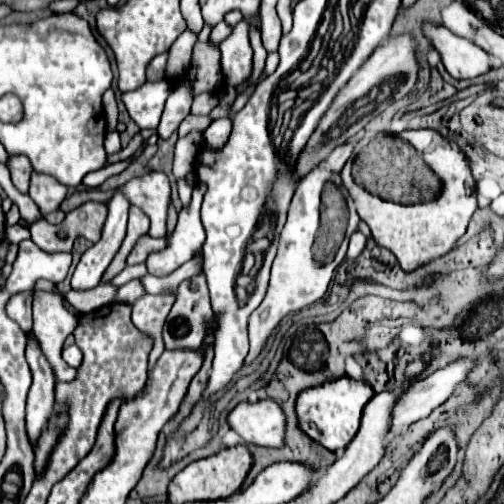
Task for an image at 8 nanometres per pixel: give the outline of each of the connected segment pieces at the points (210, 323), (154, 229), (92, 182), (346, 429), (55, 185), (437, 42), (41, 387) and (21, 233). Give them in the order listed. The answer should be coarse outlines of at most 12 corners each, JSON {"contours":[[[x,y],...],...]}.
{"contours":[[[204,271],[182,281],[162,329],[170,351],[216,329]],[[146,173],[122,191],[144,209],[150,237],[166,237],[170,181],[164,173]],[[134,160],[107,165],[86,175],[82,183],[98,188],[109,177],[124,171]],[[350,377],[302,391],[302,431],[346,449],[374,391]],[[32,173],[28,195],[42,217],[60,209],[68,187]],[[442,25],[424,33],[454,79],[476,79],[494,67],[482,47]],[[34,333],[26,359],[34,377],[26,403],[30,441],[46,427],[56,377]],[[14,225],[6,229],[10,243],[30,239],[28,227]]]}

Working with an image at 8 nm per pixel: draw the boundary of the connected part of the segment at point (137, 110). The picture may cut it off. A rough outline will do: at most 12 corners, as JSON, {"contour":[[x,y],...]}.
{"contour":[[168,81],[144,83],[122,95],[140,129],[156,129]]}

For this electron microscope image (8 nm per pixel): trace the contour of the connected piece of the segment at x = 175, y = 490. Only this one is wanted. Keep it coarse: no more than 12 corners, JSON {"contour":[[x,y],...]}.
{"contour":[[238,443],[180,471],[170,503],[234,495],[254,465]]}

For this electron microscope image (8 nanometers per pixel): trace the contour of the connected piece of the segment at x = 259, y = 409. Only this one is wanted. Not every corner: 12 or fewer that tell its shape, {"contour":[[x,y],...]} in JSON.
{"contour":[[272,399],[240,403],[228,423],[246,445],[284,447]]}

